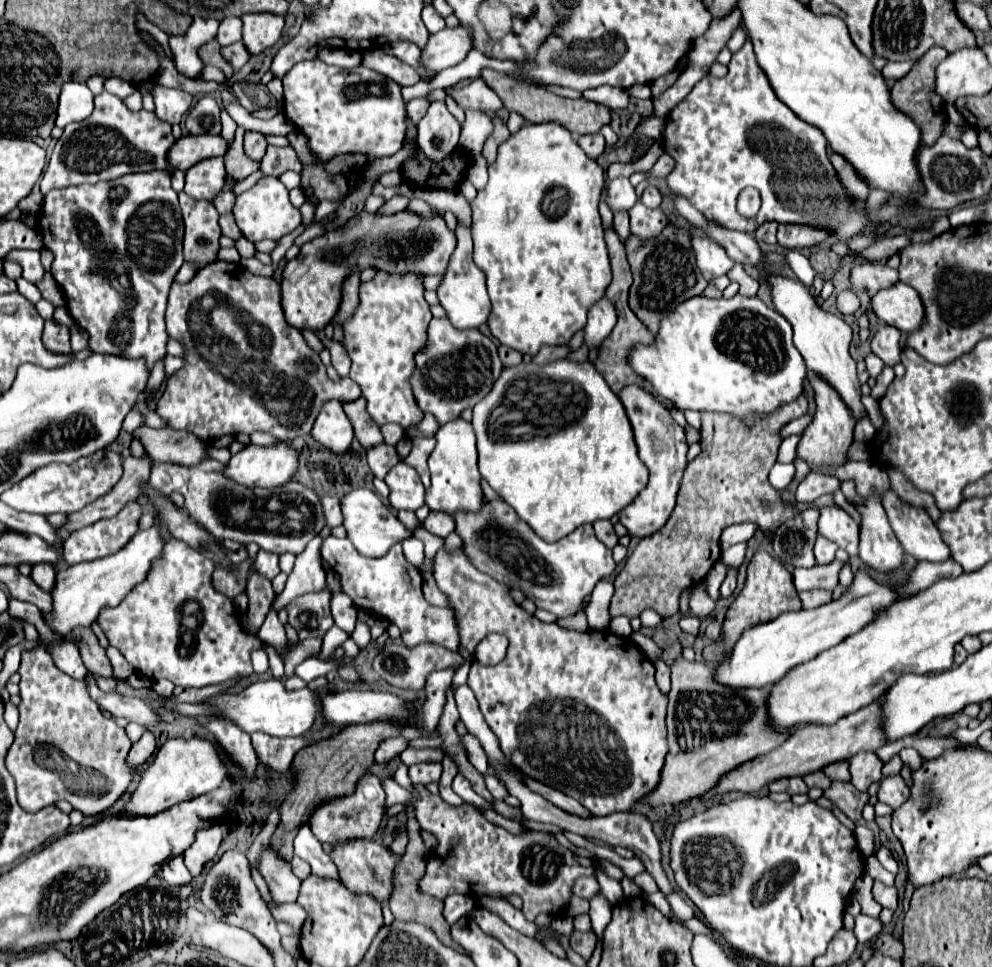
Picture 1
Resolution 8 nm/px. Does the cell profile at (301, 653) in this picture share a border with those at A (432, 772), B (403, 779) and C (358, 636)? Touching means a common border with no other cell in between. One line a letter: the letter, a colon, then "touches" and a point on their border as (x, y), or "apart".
A: apart
B: apart
C: apart

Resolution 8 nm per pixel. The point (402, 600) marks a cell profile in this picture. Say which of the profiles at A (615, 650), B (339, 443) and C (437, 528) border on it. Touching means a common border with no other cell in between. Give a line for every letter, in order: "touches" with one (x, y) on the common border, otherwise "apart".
A: touches (454, 625)
B: apart
C: apart

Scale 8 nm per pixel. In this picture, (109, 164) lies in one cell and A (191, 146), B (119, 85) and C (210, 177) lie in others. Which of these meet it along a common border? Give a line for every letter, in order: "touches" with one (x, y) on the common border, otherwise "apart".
A: touches (167, 152)
B: touches (114, 95)
C: apart

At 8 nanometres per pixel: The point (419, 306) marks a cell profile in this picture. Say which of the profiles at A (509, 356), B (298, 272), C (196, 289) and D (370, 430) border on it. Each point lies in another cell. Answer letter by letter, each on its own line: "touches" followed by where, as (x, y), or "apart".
A: apart
B: touches (400, 273)
C: touches (357, 385)
D: touches (369, 413)

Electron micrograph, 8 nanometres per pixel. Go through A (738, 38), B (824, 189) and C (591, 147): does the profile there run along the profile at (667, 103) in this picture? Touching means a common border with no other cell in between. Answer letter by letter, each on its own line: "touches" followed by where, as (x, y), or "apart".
A: touches (731, 34)
B: touches (686, 95)
C: apart

